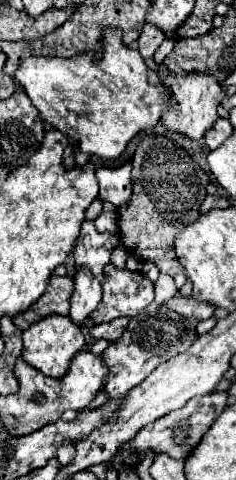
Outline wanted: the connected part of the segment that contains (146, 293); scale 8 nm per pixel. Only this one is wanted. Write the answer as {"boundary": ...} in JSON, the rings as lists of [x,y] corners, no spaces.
{"boundary":[[[113,264],[105,268],[103,298],[91,314],[95,324],[111,322],[121,316],[137,316],[153,302],[153,284],[139,272],[119,270]]]}

